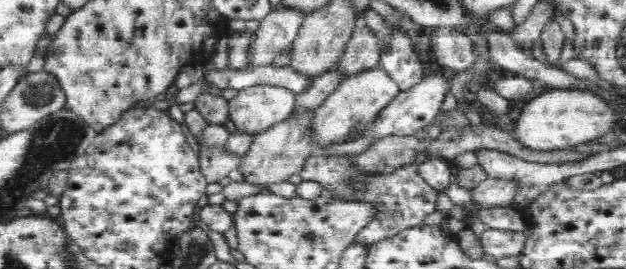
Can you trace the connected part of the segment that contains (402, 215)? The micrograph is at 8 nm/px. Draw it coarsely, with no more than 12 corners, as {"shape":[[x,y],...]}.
{"shape":[[416,152],[390,173],[318,153],[300,175],[336,202],[368,204],[354,246],[390,239],[438,211]]}

